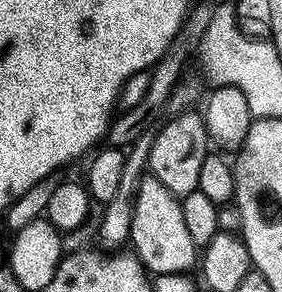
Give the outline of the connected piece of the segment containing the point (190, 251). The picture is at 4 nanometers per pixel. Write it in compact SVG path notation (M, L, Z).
M143 177L139 182L138 192L135 193L129 242L132 245L134 243L133 254L138 256L139 261L151 276L164 273L180 275L189 272L188 269L193 263L195 266L196 248L192 236L184 225L184 213L179 196L168 193L168 189L164 189L164 185L160 185L160 181L156 181L153 177Z

